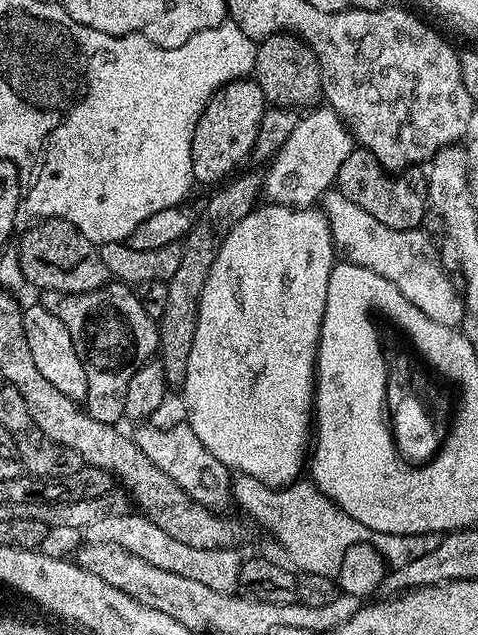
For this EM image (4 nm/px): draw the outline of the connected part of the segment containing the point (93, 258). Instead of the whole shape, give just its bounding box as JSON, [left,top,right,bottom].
[18,217,112,293]

